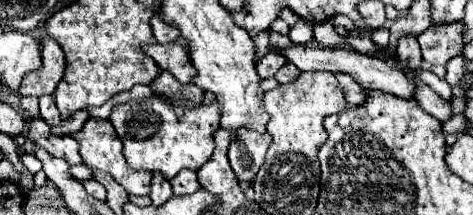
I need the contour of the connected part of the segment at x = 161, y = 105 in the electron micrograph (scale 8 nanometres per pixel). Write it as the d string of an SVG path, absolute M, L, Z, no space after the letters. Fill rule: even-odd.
M158 93L148 99L116 105L110 113L110 123L124 143L124 157L130 167L160 171L168 179L172 179L184 167L200 169L210 159L214 151L212 133L220 127L218 119L220 111L216 103L186 107L184 115L178 117L174 111L170 111L170 103L166 103L166 99L162 99Z

